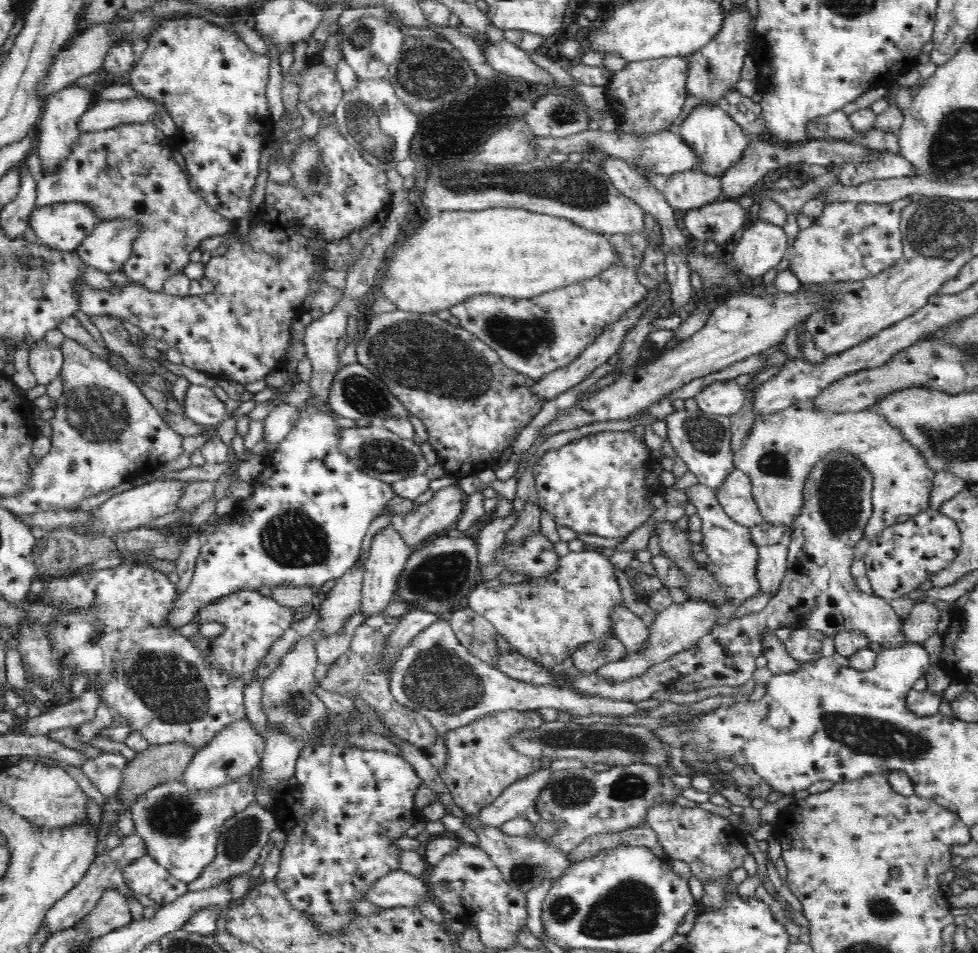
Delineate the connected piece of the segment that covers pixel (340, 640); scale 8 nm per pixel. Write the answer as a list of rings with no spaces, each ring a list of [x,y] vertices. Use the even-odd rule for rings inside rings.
[[[361,612],[355,614],[342,626],[342,630],[340,630],[338,634],[318,640],[318,642],[314,644],[318,663],[328,666],[342,653],[345,653],[349,649],[349,644],[354,636],[355,628],[361,625],[365,619],[366,617]]]

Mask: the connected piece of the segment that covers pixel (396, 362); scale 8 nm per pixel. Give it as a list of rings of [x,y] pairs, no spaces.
[[[400,309],[394,310],[394,312],[382,313],[375,313],[374,311],[374,314],[370,316],[366,334],[364,334],[364,338],[360,340],[360,344],[357,346],[357,357],[358,364],[362,364],[362,366],[368,368],[379,380],[382,380],[385,386],[390,390],[390,393],[404,404],[404,408],[408,410],[409,415],[416,416],[423,422],[428,431],[427,441],[436,451],[438,458],[440,458],[440,463],[444,469],[446,469],[448,476],[455,476],[456,478],[462,479],[465,476],[470,476],[471,474],[478,475],[483,470],[492,469],[500,461],[500,455],[504,450],[512,446],[512,442],[519,434],[519,431],[538,414],[545,404],[541,398],[531,392],[531,389],[535,386],[533,379],[529,379],[528,376],[523,376],[507,368],[493,348],[490,348],[490,346],[480,341],[474,334],[470,333],[468,329],[452,326],[452,324],[448,324],[448,321],[442,320],[432,313],[422,315],[420,313],[406,312]]]

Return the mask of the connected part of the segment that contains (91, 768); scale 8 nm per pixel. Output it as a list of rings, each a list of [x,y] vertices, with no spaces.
[[[102,752],[96,758],[86,758],[82,766],[78,766],[88,780],[105,796],[105,800],[115,796],[123,779],[123,770],[127,758],[118,753]]]

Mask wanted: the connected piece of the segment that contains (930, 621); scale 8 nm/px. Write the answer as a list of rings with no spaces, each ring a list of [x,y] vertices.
[[[925,601],[916,603],[910,615],[903,621],[903,631],[907,640],[922,645],[930,636],[936,634],[940,616],[940,610],[934,604]]]

